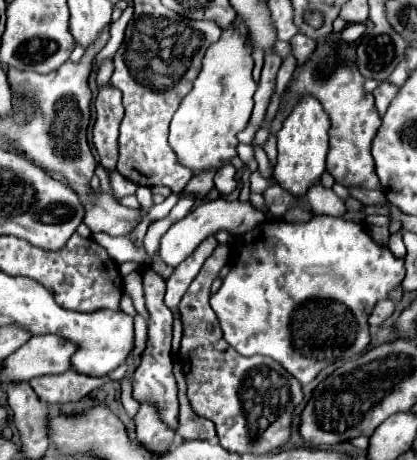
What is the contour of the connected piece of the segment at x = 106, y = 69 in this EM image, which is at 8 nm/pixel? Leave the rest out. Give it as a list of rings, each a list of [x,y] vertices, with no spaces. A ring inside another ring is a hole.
[[[105,60],[105,62],[101,64],[101,68],[99,68],[99,72],[97,72],[97,78],[95,78],[95,80],[97,80],[97,88],[107,86],[111,74],[113,74],[113,62],[111,62],[111,60]]]

